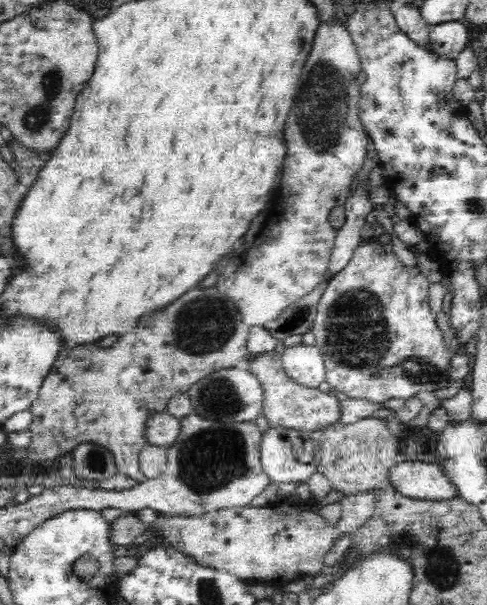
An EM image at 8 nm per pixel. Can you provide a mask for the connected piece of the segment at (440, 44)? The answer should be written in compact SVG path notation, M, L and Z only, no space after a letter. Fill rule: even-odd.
M450 21L430 28L429 45L441 56L455 60L460 51L470 43L468 29L460 21Z

